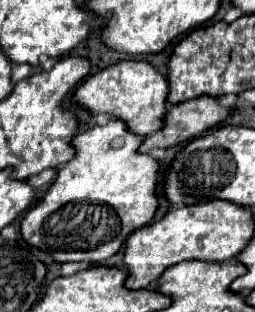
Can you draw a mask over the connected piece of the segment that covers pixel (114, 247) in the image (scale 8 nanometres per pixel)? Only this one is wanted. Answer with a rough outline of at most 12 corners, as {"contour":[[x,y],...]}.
{"contour":[[121,120],[23,216],[55,262],[111,258],[157,210],[159,164]]}

